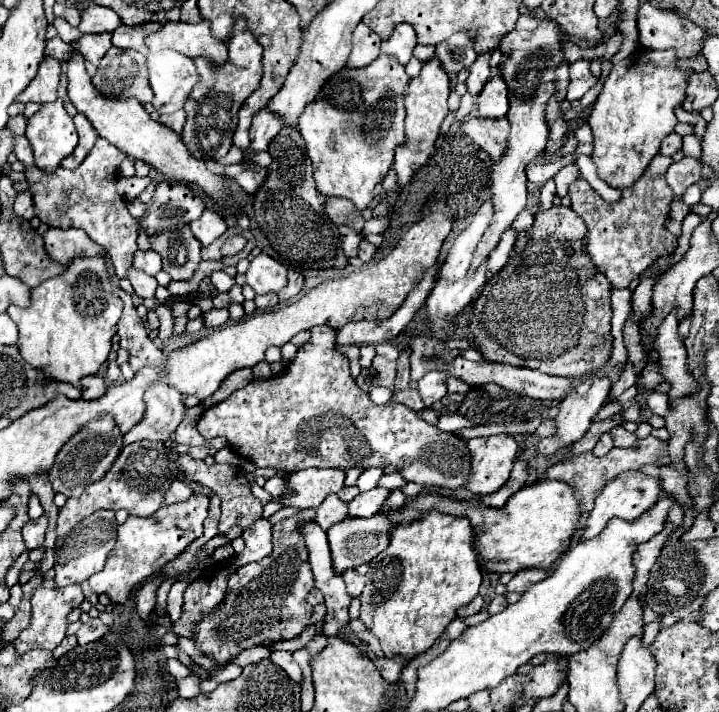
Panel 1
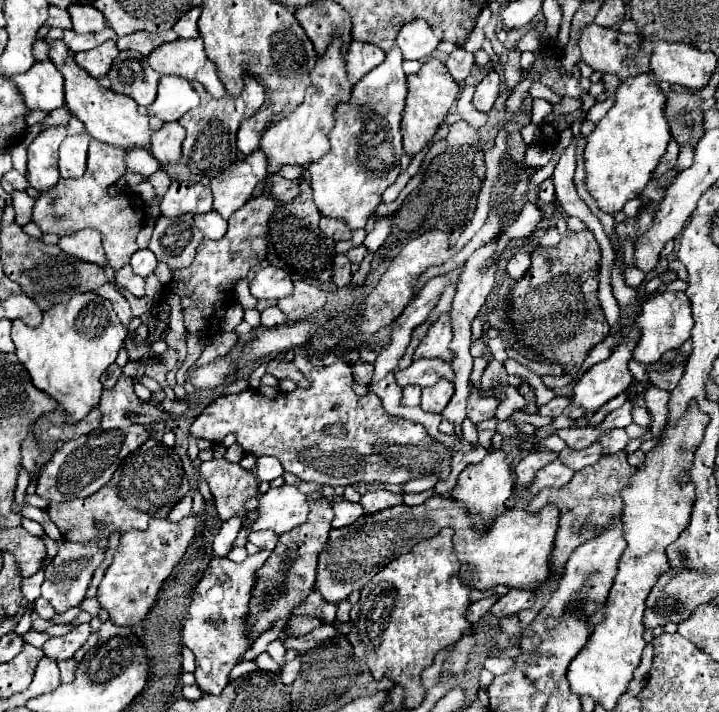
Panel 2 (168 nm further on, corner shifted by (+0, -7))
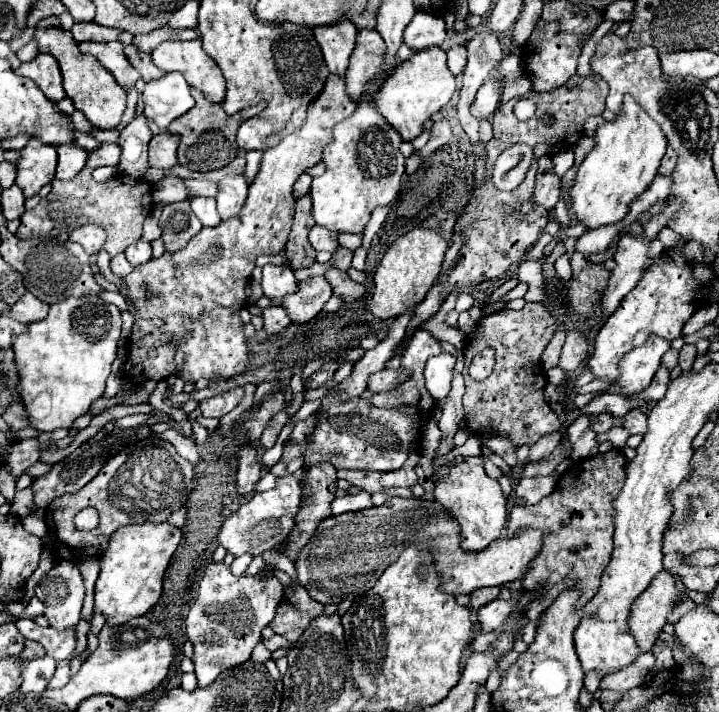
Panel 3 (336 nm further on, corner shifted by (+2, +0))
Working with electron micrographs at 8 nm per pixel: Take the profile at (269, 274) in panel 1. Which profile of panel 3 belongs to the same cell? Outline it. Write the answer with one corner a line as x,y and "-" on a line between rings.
264,265
262,273
262,289
266,297
280,301
282,297
298,291
298,281
288,265

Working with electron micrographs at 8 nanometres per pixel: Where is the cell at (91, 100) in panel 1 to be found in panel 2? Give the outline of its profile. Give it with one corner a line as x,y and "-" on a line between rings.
56,40
52,44
50,60
64,76
64,92
66,92
68,110
84,124
86,132
92,138
104,144
116,146
116,148
124,148
124,150
126,148
150,150
150,140
152,140
154,130
148,124
148,116
138,112
138,104
130,96
112,94
112,90
102,88
92,76
88,76
88,72
84,72
84,68
78,68
78,64
74,62
74,52
62,40

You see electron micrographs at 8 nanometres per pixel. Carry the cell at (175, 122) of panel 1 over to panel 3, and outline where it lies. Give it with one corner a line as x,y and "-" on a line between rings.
160,133
154,135
150,141
150,167
160,167
160,169
170,169
174,167
176,161
176,149
178,149
178,135
170,133

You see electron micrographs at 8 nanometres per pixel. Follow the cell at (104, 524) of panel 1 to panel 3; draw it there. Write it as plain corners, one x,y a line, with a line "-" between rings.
56,563
40,579
36,595
44,603
44,617
50,627
58,631
76,629
84,601
84,581
76,563

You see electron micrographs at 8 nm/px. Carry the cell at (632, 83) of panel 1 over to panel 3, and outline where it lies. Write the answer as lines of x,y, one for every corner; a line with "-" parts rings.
630,95
624,99
622,115
612,123
606,121
600,125
594,141
596,147
578,167
578,175
570,189
572,213
582,225
586,225
586,229
612,225
626,217
630,203
642,195
656,177
668,145
660,125

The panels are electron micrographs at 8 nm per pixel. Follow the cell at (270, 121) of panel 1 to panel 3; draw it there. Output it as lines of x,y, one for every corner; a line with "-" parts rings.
242,175
236,177
224,177
220,183
220,191
216,195
218,201
218,213
222,221
228,221
230,217
236,217
248,197
248,183

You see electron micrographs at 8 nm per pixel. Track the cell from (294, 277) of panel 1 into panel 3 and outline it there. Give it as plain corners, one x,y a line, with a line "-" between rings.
310,277
300,283
300,291
282,299
284,309
288,311
294,323
306,323
314,319
324,303
332,297
332,287
326,277

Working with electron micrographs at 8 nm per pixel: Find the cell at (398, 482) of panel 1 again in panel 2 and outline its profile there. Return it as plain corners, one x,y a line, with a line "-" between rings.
426,476
420,479
414,479
404,484
405,493
419,493
426,490
431,490
438,482
436,476

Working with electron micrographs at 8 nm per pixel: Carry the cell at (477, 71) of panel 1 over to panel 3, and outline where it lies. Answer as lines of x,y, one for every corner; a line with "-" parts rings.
492,75
492,77
488,77
484,81
484,85
478,89
476,99
474,99
472,107
470,107
472,117
476,117
478,121
488,119
498,109
498,105
500,105
500,87
502,85
500,85
496,75

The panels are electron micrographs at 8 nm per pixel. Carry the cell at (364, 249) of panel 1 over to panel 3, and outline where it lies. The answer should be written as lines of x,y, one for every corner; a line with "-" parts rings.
340,247
334,255
332,255
332,267
340,269
340,271
348,271
350,269
350,261
352,261
352,251

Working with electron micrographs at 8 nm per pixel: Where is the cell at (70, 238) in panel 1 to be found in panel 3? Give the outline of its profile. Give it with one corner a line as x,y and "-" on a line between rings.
82,225
70,233
70,241
76,241
84,247
88,255
98,253
106,243
106,231
98,225

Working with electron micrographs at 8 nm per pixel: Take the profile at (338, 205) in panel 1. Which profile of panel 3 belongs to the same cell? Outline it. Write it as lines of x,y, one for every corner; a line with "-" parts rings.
320,225
312,227
310,233
308,233
308,241
312,243
312,247
316,251
328,251
328,253
334,253
340,245
338,245
338,233
336,231
328,231

